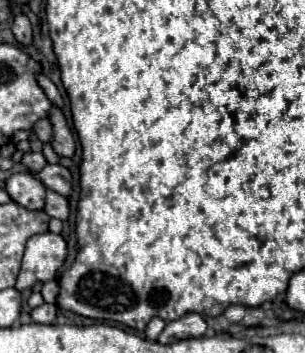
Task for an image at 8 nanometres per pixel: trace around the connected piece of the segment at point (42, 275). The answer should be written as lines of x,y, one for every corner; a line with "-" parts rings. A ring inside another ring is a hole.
44,233
34,235
26,243
24,265
18,275
16,289
30,289
34,283
46,283
58,277
64,261
68,257
68,243
62,235

